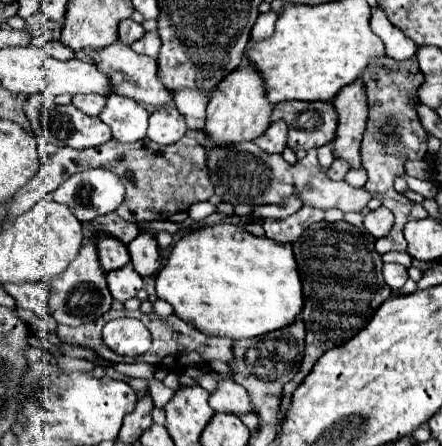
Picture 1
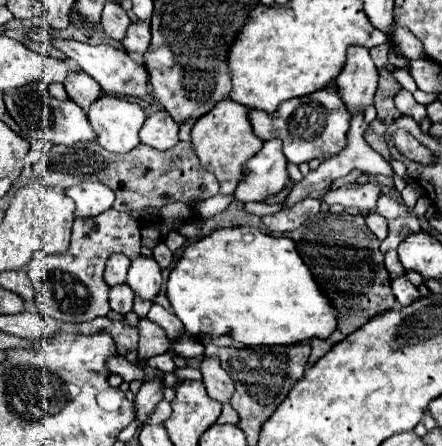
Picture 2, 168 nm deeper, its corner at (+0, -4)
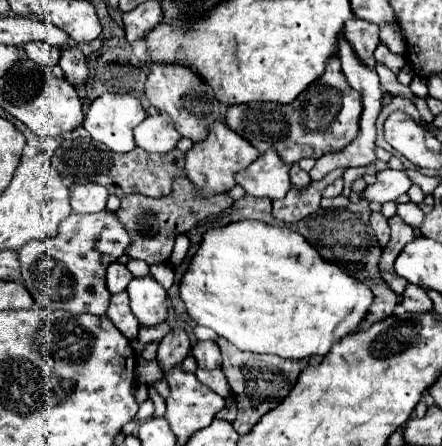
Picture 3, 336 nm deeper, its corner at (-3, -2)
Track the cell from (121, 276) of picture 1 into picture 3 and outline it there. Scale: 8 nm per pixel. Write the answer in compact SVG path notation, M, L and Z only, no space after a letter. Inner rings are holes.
M126 292L112 294L110 308L108 308L106 316L114 322L114 326L122 334L126 334L126 338L134 338L138 334L138 318L130 310L130 302L128 302L128 294Z

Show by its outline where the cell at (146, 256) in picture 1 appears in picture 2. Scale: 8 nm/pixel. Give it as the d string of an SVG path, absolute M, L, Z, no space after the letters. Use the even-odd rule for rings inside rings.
M139 256L131 262L131 268L127 272L127 284L141 300L153 302L161 290L161 282L161 270L153 258Z

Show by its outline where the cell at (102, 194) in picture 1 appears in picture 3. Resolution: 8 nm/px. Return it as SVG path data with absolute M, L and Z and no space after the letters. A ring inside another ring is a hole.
M72 184L70 206L74 212L102 212L110 192L100 184Z

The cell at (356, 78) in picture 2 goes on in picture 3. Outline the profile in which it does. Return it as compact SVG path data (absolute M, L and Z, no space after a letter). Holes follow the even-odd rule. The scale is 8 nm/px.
M356 18L352 22L346 22L346 26L344 26L344 38L350 42L350 46L352 46L354 54L358 56L358 60L366 68L374 70L374 66L376 66L374 50L380 44L378 26L372 26L370 22L364 22L364 20Z

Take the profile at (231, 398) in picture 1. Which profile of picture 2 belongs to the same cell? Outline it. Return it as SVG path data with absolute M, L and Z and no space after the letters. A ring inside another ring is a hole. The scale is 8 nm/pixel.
M203 356L199 370L203 374L203 384L207 388L207 394L221 404L229 402L235 386L233 386L233 380L229 378L229 374L221 368L217 356Z

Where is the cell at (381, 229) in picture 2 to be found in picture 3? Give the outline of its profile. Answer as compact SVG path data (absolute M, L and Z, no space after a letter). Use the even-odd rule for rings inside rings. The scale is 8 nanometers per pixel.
M372 212L370 216L370 226L378 238L378 244L384 248L390 240L390 226L388 226L388 218L382 212Z

